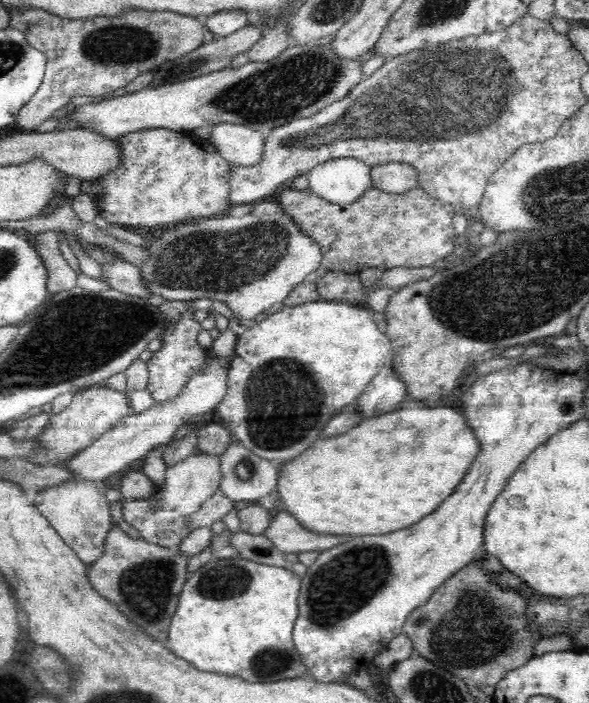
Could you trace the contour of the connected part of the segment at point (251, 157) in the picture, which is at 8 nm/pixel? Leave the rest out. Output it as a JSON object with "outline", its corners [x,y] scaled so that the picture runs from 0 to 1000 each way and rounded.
{"outline":[[[413,176],[363,178],[358,203],[370,216],[401,236],[431,236],[445,228],[450,193],[438,185]]]}

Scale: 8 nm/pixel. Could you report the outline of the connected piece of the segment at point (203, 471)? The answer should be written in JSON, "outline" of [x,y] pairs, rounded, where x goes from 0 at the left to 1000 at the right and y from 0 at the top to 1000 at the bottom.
{"outline":[[[341,643],[328,644],[316,654],[284,664],[275,688],[265,691],[261,707],[253,710],[216,710],[209,717],[209,741],[238,758],[246,770],[282,780],[301,780],[306,771],[328,754],[316,740],[343,724],[346,714],[358,707],[375,686],[374,649],[357,649]]]}

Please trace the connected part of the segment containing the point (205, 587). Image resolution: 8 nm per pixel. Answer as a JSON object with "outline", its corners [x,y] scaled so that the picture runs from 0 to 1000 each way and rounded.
{"outline":[[[409,791],[357,797],[321,815],[290,882],[282,920],[343,956],[401,960],[430,972],[513,963],[521,950],[496,916],[509,835],[511,824],[496,815],[492,807],[455,805]]]}

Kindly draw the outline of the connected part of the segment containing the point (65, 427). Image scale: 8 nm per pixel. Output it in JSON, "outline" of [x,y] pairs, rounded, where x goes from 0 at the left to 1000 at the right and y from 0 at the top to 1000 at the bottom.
{"outline":[[[161,548],[126,560],[121,573],[100,589],[85,589],[83,602],[70,617],[58,623],[61,637],[48,656],[65,661],[100,660],[117,653],[129,642],[153,634],[171,617],[194,609],[211,592],[224,590],[216,558],[200,558],[177,548]]]}

